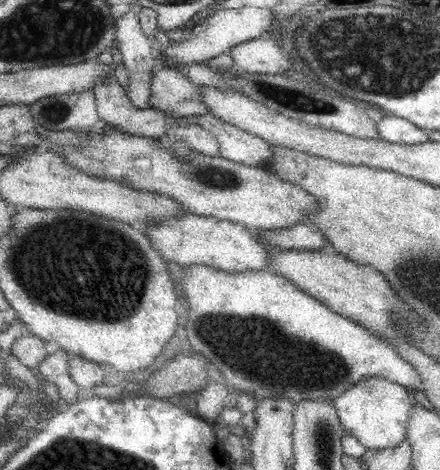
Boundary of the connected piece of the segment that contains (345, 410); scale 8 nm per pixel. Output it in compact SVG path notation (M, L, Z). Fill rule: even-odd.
M366 378L346 390L333 402L340 427L366 449L385 450L399 448L407 440L408 418L411 406L406 387L384 378Z

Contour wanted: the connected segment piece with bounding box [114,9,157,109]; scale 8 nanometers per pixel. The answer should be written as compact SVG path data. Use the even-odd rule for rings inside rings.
M134 9L116 20L114 34L119 60L130 76L130 87L126 89L126 94L134 106L146 109L150 96L151 68L157 65L153 56L156 44L143 33L138 11Z

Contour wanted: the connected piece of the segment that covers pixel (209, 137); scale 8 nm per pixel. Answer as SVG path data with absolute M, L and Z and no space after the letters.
M170 126L166 130L165 135L168 137L182 137L182 139L188 141L188 145L192 149L198 151L202 155L206 155L212 158L218 158L221 156L220 141L216 134L200 128L199 126Z

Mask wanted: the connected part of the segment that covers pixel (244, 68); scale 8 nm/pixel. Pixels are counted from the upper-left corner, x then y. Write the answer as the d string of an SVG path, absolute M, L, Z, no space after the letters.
M268 37L256 38L233 46L228 56L238 72L278 75L289 70L286 52L278 50L276 43Z

